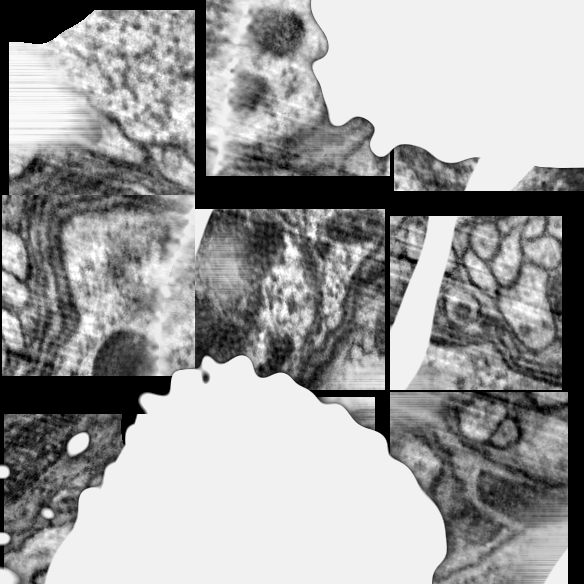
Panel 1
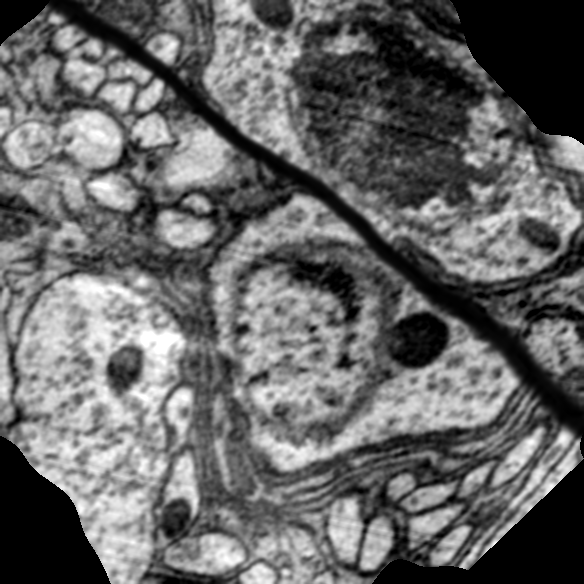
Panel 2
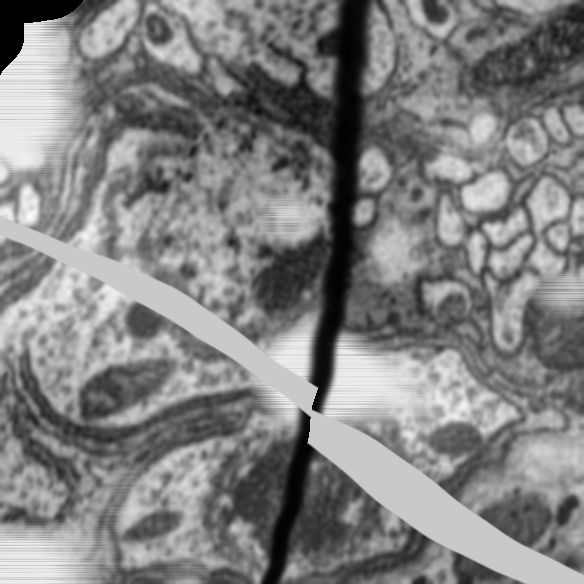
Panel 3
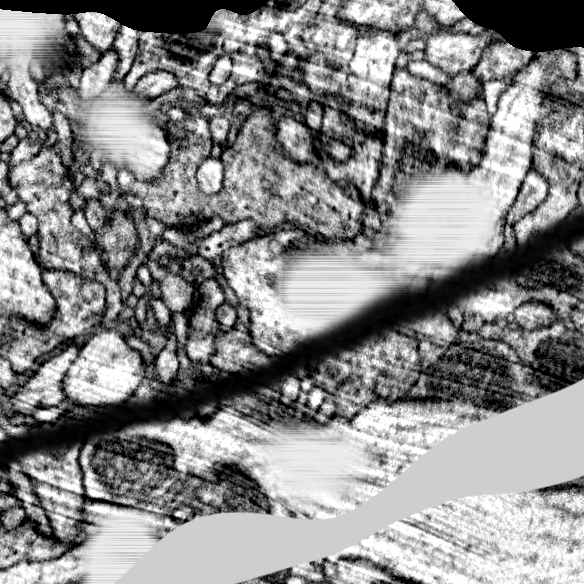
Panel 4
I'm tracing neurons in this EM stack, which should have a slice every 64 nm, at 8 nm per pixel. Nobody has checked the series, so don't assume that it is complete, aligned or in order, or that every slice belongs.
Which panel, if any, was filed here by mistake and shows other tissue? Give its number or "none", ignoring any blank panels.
4

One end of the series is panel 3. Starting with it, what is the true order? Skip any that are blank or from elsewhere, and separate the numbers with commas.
3, 2, 1

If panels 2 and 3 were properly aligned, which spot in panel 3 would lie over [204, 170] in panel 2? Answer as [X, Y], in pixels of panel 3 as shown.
[381, 252]

